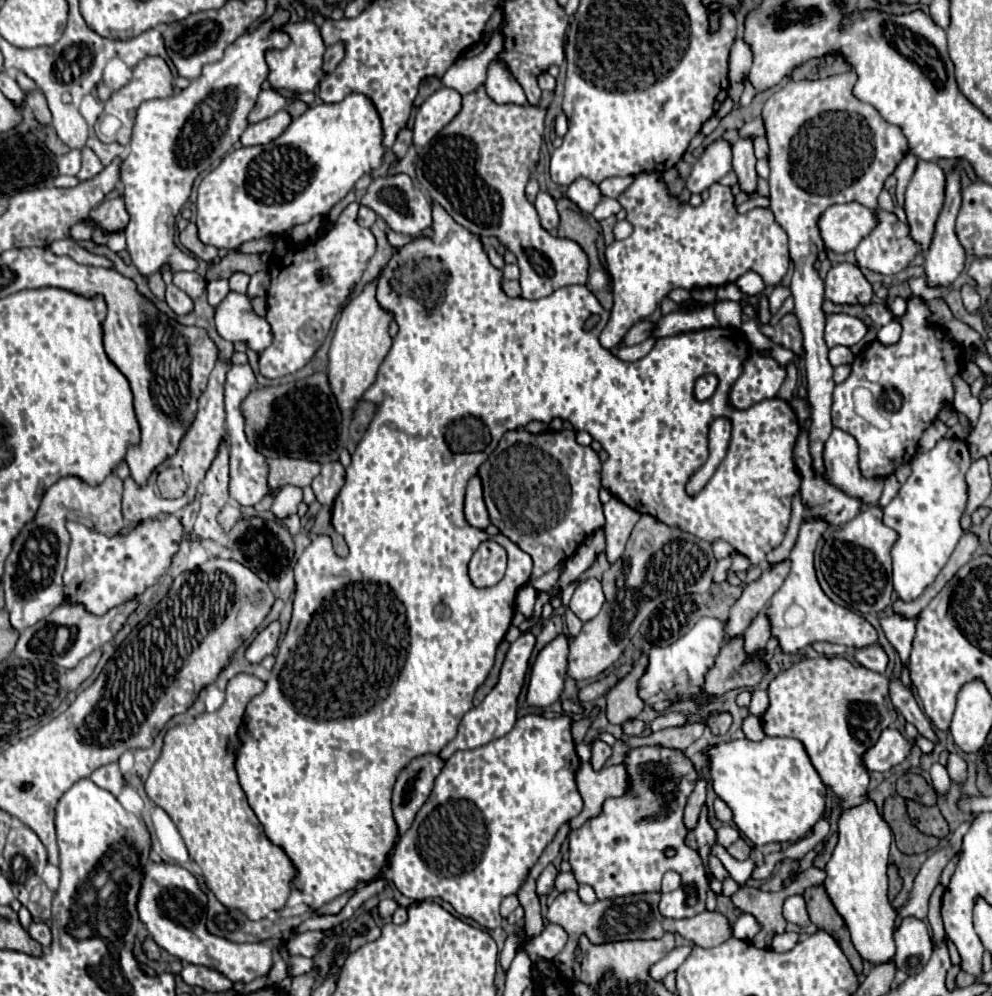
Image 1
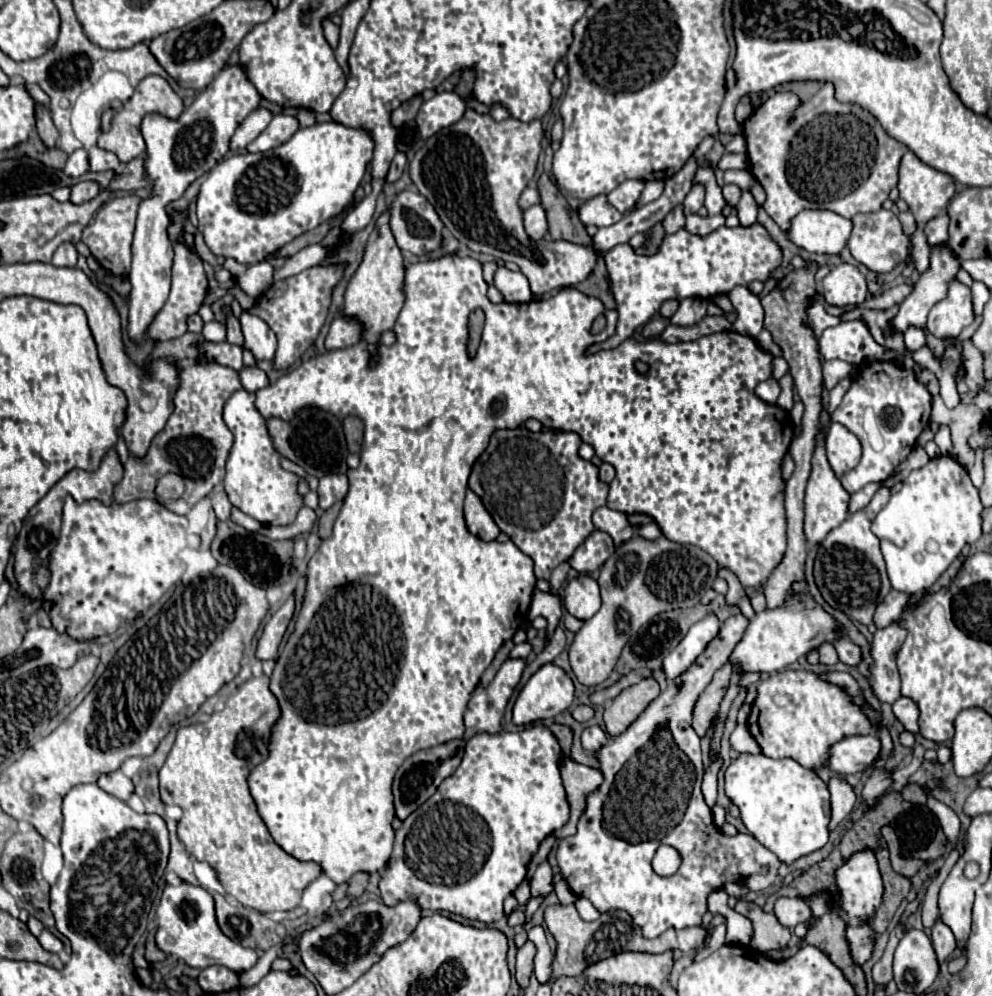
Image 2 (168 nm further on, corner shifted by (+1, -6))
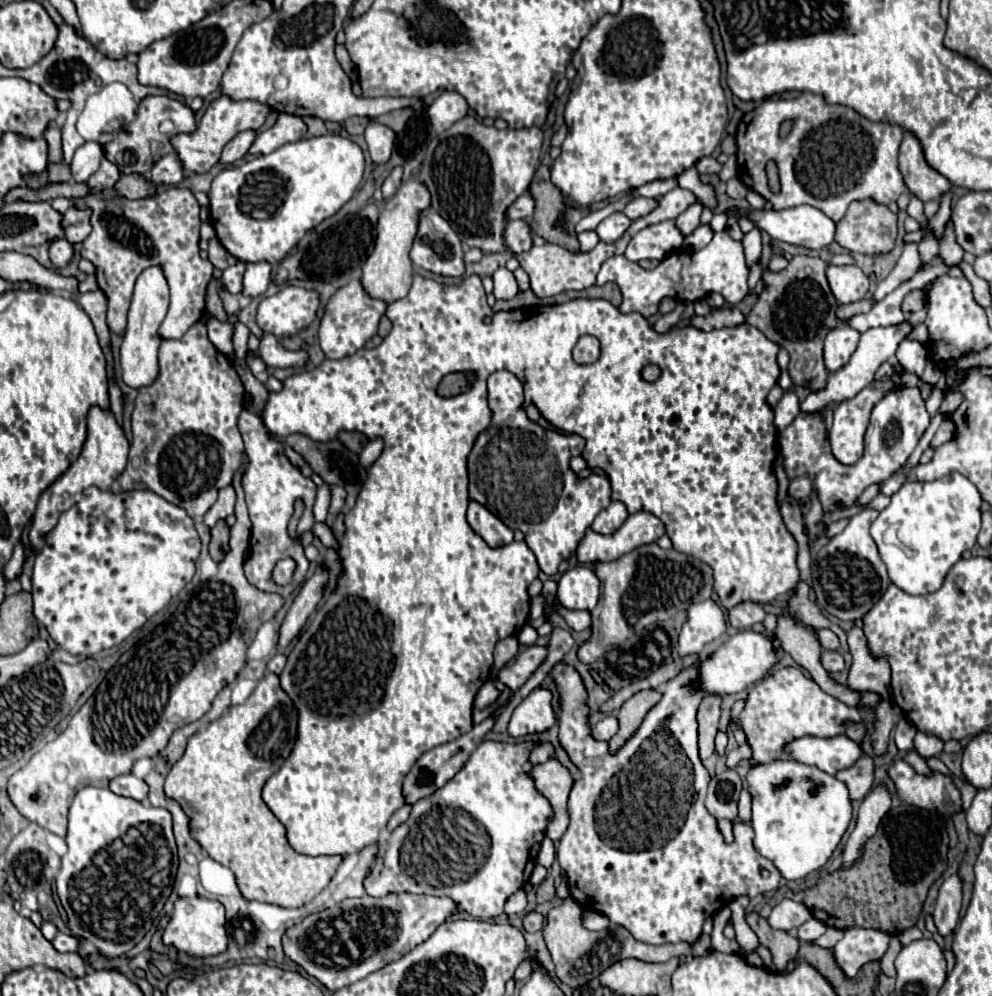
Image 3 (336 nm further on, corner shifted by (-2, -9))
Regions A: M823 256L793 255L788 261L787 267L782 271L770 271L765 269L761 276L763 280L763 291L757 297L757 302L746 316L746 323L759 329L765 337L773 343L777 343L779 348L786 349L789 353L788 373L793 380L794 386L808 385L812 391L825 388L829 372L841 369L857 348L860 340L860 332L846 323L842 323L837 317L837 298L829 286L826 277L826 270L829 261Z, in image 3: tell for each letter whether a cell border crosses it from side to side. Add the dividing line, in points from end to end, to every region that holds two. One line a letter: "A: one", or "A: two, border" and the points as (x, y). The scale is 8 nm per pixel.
A: two, border (842, 324), (834, 326), (823, 340), (823, 363), (828, 372)

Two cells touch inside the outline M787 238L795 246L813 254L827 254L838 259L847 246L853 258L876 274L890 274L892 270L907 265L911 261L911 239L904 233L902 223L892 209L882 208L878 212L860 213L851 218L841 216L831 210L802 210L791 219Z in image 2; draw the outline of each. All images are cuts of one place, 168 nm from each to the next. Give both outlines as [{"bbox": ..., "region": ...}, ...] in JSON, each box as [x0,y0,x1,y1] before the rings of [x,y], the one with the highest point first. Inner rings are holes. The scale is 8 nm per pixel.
[{"bbox":[847,208,911,274],"region":[[[882,208],[878,212],[860,213],[851,217],[853,229],[847,248],[853,258],[876,274],[890,274],[892,270],[907,265],[911,261],[911,239],[904,233],[902,223],[892,209]]]},{"bbox":[787,210,853,259],"region":[[[802,210],[799,214],[791,219],[790,227],[787,231],[787,238],[795,244],[795,246],[807,250],[813,254],[827,254],[830,258],[838,259],[839,254],[847,246],[850,240],[851,230],[853,229],[852,219],[841,216],[839,213],[831,210]]]}]

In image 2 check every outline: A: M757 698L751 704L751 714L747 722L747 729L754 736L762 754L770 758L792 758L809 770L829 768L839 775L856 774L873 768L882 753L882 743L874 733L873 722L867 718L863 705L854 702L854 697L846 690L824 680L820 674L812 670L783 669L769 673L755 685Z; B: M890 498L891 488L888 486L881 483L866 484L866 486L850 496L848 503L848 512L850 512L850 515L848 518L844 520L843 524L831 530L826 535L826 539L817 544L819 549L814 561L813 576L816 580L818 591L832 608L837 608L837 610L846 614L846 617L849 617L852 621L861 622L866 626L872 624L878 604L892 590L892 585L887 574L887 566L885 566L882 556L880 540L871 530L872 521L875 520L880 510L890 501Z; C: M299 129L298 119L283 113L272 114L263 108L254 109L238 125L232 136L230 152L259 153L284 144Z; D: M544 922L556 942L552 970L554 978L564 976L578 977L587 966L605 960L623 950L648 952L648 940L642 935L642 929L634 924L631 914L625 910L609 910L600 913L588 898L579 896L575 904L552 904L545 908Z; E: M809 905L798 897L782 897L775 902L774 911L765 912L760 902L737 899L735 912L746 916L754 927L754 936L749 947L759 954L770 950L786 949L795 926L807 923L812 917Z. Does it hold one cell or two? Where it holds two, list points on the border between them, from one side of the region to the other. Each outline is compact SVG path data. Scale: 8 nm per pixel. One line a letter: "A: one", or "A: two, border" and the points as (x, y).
A: two, border (873, 732), (863, 735), (850, 735), (837, 741), (829, 750), (825, 763), (827, 766)
B: two, border (879, 483), (869, 502), (850, 515)
C: two, border (273, 115), (267, 125), (245, 146), (244, 150)
D: two, border (575, 904), (577, 912), (584, 919), (596, 919), (600, 913)
E: two, border (774, 911), (773, 914), (777, 919), (791, 931)

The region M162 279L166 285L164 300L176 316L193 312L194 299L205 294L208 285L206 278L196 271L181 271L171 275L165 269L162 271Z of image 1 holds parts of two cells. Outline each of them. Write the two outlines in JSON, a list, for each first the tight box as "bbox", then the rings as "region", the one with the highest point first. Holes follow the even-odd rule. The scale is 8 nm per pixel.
[{"bbox":[162,269,194,316],"region":[[[167,269],[162,271],[162,279],[166,285],[164,300],[167,306],[177,314],[176,316],[185,316],[193,312],[194,299],[172,284],[172,275]]]},{"bbox":[172,271,208,299],"region":[[[181,271],[172,275],[172,284],[188,294],[191,299],[197,299],[206,293],[208,281],[196,271]]]}]

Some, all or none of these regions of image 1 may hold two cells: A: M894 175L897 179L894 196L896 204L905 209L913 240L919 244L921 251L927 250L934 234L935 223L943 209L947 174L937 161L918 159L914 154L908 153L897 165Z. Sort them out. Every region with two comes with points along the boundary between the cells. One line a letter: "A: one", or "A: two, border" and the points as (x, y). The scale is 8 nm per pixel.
A: two, border (918, 159), (904, 191), (904, 206)

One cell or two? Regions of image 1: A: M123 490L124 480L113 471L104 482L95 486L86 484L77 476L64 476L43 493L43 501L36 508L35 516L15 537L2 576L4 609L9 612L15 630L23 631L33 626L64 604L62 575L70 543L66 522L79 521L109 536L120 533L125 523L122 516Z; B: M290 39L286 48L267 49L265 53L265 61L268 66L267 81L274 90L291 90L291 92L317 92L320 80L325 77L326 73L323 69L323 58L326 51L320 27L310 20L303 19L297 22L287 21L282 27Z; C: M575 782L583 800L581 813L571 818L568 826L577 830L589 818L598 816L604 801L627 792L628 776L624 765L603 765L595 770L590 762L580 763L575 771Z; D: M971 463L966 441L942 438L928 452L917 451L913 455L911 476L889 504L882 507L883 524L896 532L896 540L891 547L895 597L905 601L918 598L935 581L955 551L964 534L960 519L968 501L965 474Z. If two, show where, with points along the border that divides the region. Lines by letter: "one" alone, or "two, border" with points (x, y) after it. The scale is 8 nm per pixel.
A: one
B: one
C: one
D: one

